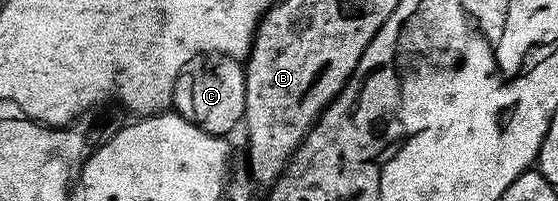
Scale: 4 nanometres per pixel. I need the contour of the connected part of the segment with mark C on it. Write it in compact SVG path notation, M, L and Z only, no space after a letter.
M208 55L189 61L176 78L172 107L187 121L203 128L209 135L226 137L244 121L246 110L246 76L237 58Z

